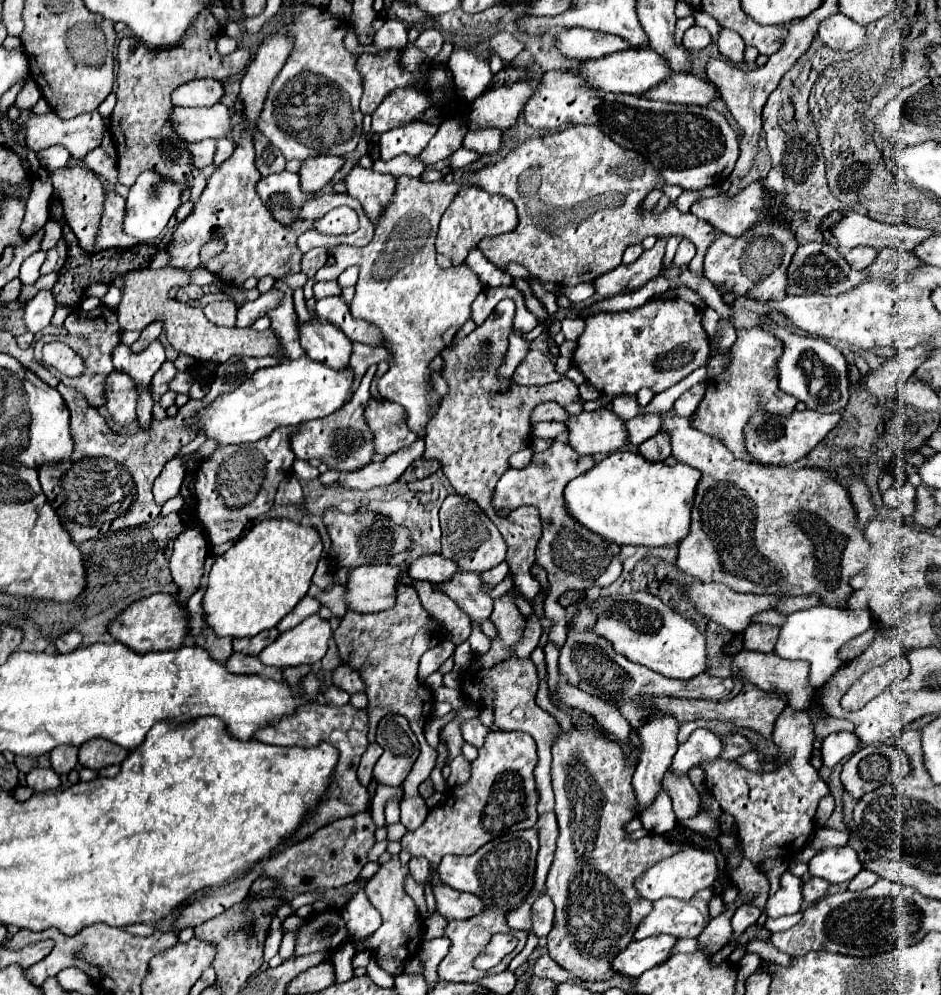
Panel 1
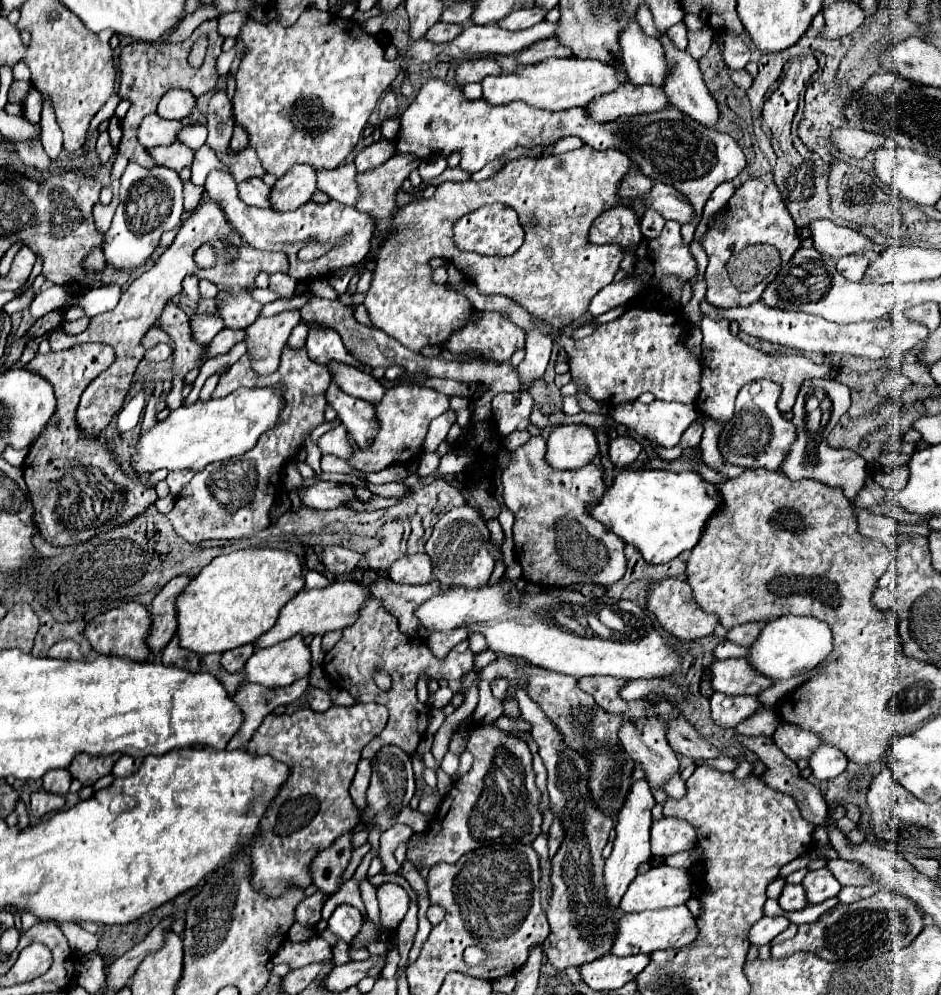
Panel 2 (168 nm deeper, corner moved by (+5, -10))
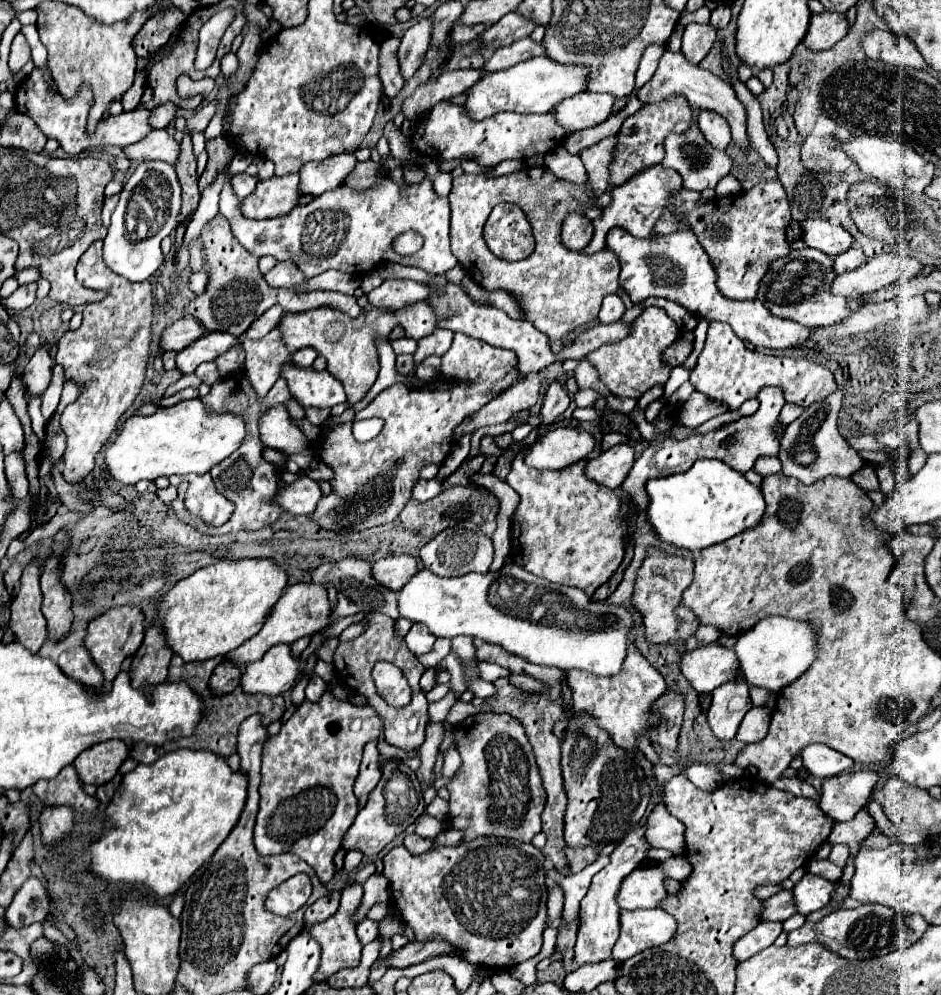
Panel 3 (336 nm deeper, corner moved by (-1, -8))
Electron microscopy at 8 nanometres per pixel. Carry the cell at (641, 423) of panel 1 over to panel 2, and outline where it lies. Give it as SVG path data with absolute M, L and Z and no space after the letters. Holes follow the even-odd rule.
M615 437L609 441L609 459L615 469L629 467L641 453L641 443L633 437Z

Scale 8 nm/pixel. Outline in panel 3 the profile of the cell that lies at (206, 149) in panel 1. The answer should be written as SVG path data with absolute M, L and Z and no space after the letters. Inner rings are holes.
M155 129L151 137L145 137L143 141L137 141L135 145L127 145L125 153L129 159L139 161L167 161L175 163L179 157L179 141L167 133L167 129Z

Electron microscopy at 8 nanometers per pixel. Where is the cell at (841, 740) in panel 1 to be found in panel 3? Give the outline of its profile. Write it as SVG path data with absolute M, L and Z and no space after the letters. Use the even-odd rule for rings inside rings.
M807 745L801 751L803 757L803 765L811 771L811 775L827 779L827 777L835 777L835 773L843 773L847 769L853 767L853 759L849 759L847 755L825 747L825 745Z

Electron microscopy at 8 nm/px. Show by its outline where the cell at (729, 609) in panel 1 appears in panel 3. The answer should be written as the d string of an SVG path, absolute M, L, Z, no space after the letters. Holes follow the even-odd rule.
M649 551L641 569L637 571L637 585L633 591L633 605L641 611L647 641L651 643L669 643L669 641L685 641L697 633L701 627L697 615L691 609L685 609L681 599L685 589L691 585L693 577L693 561L683 557L667 557L659 551Z

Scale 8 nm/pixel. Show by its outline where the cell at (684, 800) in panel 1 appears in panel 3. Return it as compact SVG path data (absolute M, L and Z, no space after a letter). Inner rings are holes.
M634 645L627 650L623 673L615 677L589 677L589 673L575 669L567 673L567 683L573 691L573 707L593 713L603 729L609 731L615 745L629 753L639 751L639 737L649 737L649 731L661 723L661 715L653 711L653 705L667 689L665 681Z

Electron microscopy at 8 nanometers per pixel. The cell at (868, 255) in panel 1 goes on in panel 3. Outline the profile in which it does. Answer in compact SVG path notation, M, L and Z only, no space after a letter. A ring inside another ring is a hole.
M851 247L851 249L845 251L843 255L837 255L833 269L835 269L837 275L841 275L841 273L847 273L847 271L853 271L853 269L861 267L863 263L865 263L863 251L861 251L859 247Z

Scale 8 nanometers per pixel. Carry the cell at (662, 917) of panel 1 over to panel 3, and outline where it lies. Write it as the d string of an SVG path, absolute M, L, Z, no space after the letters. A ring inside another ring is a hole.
M637 909L621 913L621 933L613 947L613 959L625 961L633 955L667 943L677 931L677 921L665 909Z

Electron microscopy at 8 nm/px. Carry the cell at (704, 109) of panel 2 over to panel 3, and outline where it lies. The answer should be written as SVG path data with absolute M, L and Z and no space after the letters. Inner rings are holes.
M697 109L695 119L697 119L697 125L703 131L705 139L711 145L715 145L717 149L725 149L729 145L731 131L729 131L729 125L727 125L725 117L721 117L719 113L707 111L707 109Z

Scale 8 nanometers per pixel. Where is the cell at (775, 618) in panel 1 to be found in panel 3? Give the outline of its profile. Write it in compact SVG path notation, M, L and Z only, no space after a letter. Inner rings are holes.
M703 625L703 627L699 627L695 637L699 641L703 641L703 643L715 643L721 637L721 631L717 627L713 627L713 625Z

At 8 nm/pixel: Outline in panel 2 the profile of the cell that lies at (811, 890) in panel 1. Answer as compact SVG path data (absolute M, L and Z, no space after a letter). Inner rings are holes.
M787 883L787 885L783 887L783 893L781 893L781 897L777 899L777 903L779 903L779 907L781 907L783 911L801 911L801 909L807 905L803 887L801 887L801 885L791 885L791 883Z

